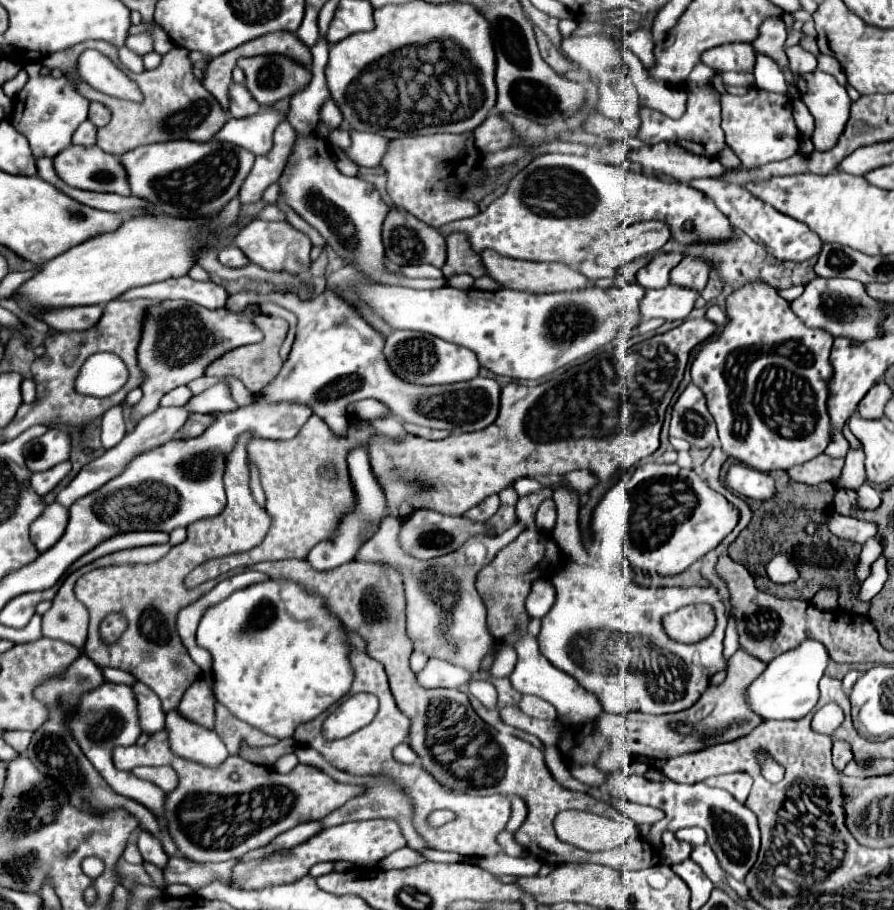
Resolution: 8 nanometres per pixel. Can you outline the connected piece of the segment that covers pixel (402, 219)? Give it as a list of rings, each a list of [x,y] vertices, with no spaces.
[[[390,209],[384,229],[384,253],[386,257],[396,265],[414,265],[414,263],[430,263],[434,267],[442,267],[446,263],[446,239],[436,229],[430,229],[426,223],[418,221],[414,215],[410,215],[404,209]]]

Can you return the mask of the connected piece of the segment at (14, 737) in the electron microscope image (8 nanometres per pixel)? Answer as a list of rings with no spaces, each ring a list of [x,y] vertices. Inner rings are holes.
[[[14,731],[14,733],[6,733],[4,741],[8,745],[12,745],[18,753],[24,753],[30,743],[30,737],[32,737],[32,733],[28,733],[28,731]]]

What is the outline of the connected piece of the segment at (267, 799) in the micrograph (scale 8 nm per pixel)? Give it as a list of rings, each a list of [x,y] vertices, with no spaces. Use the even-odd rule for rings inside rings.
[[[160,729],[154,733],[146,745],[132,745],[132,747],[114,747],[112,751],[114,765],[122,771],[132,771],[138,765],[170,765],[178,773],[178,787],[166,795],[166,819],[168,819],[168,829],[170,837],[178,845],[178,849],[192,861],[198,863],[208,863],[208,861],[228,861],[228,859],[240,859],[244,853],[252,849],[260,849],[268,845],[276,835],[306,823],[306,821],[318,821],[332,813],[346,802],[358,795],[362,795],[360,785],[350,785],[350,783],[338,783],[320,769],[312,765],[296,765],[290,773],[280,775],[278,771],[264,767],[264,765],[254,765],[242,757],[228,757],[222,765],[218,767],[206,767],[198,765],[196,761],[186,761],[178,755],[172,753],[168,745],[168,733],[166,729]],[[230,773],[238,773],[240,779],[232,781]]]

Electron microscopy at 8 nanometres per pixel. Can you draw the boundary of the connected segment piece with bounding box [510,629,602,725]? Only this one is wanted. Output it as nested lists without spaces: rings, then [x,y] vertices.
[[[518,629],[514,633],[516,637],[516,645],[518,645],[518,663],[516,663],[516,669],[514,673],[510,675],[510,683],[512,687],[522,693],[522,695],[536,695],[536,697],[542,697],[544,701],[552,703],[558,711],[558,719],[564,723],[564,725],[578,725],[578,723],[588,723],[588,721],[594,721],[600,713],[602,713],[602,705],[598,701],[598,697],[594,697],[590,691],[582,689],[582,685],[566,675],[564,671],[556,669],[538,649],[538,643],[534,637],[526,637],[524,635],[524,629]]]

